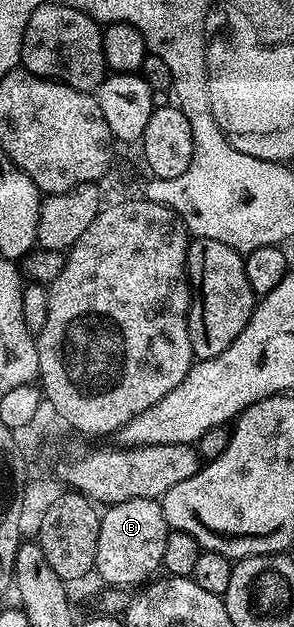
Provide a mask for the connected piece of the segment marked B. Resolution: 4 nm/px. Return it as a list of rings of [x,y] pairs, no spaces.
[[[133,499],[111,503],[101,512],[101,517],[94,570],[103,584],[114,589],[131,589],[137,583],[153,580],[162,567],[164,545],[171,533],[164,521],[161,502],[157,499]]]

